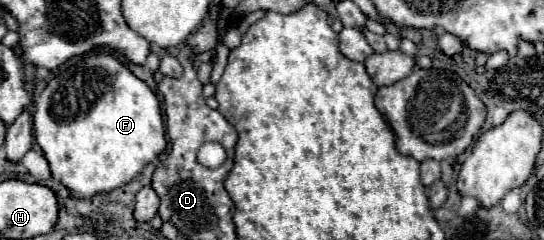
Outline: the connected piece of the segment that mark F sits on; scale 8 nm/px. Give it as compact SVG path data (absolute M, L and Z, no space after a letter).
M100 51L72 57L62 65L58 77L62 81L50 81L34 101L34 137L50 163L52 177L66 185L72 195L90 199L96 193L118 189L166 149L162 111L156 93L112 53Z

